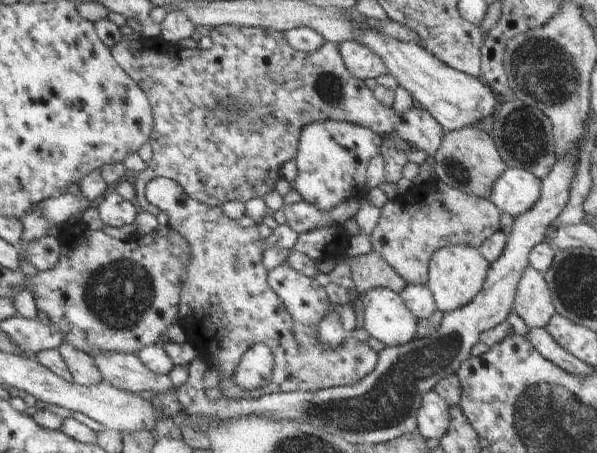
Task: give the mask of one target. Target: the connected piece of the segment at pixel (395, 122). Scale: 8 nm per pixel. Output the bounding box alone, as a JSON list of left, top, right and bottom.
[110,24,446,217]

